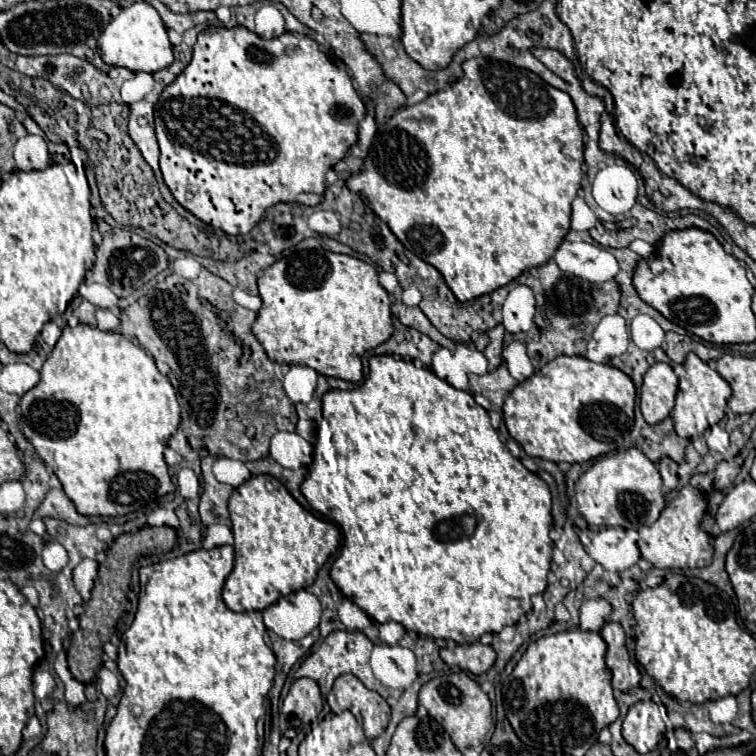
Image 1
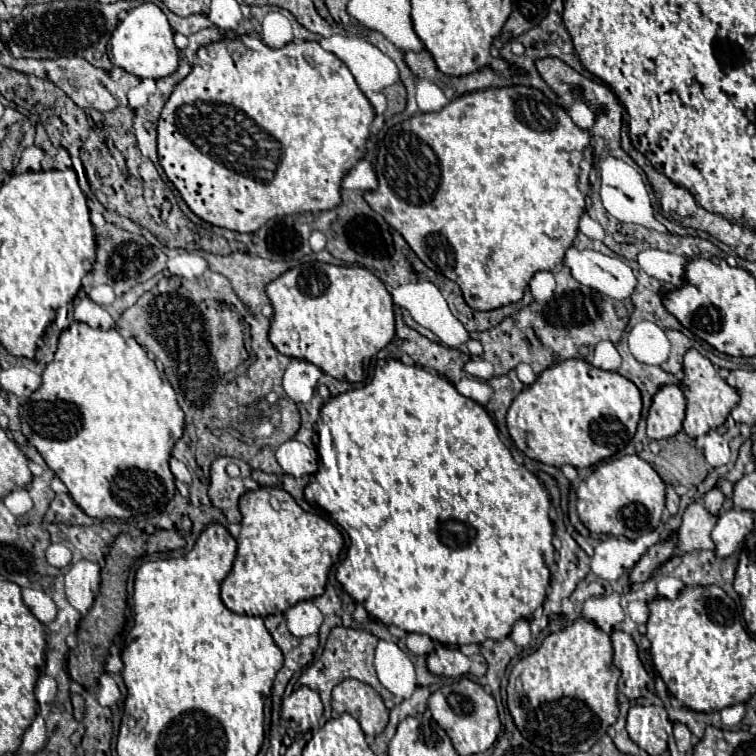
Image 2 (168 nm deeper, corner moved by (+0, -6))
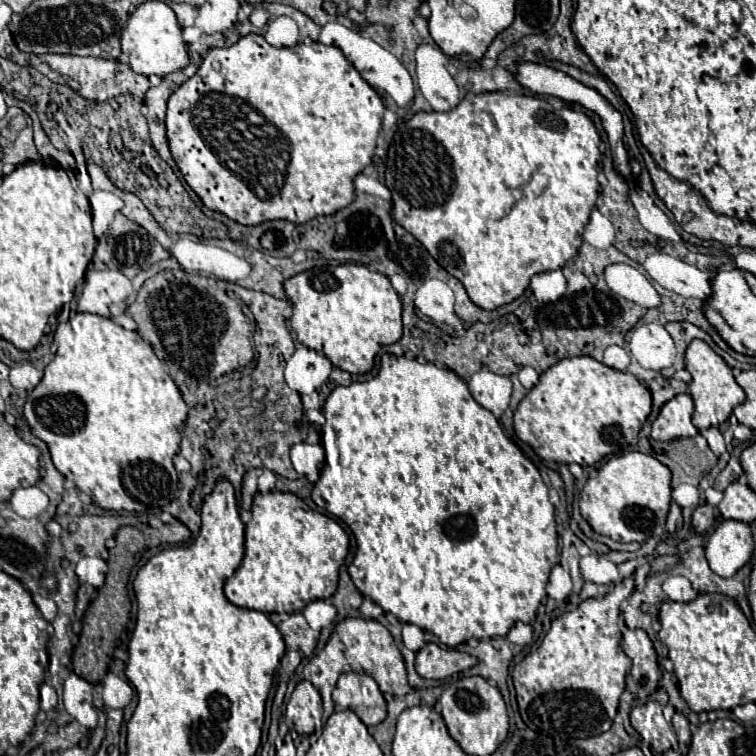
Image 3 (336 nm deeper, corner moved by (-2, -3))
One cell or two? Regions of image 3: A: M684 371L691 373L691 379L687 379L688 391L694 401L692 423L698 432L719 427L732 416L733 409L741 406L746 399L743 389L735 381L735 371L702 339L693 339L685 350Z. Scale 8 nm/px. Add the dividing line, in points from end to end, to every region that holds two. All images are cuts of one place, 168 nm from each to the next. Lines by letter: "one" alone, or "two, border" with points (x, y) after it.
A: one

